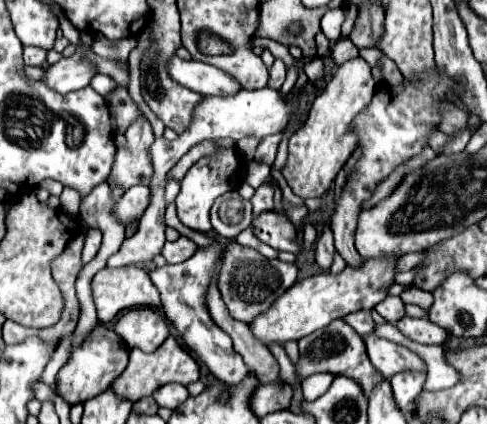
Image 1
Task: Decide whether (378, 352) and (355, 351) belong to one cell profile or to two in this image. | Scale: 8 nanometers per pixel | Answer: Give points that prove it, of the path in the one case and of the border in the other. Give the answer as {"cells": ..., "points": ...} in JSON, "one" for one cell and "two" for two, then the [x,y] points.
{"cells":"two","points":[[362,336],[367,355],[373,367],[383,375],[384,379]]}

